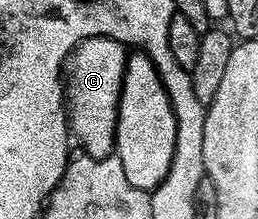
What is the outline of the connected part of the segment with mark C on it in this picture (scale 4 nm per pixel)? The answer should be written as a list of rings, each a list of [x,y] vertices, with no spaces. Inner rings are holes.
[[[106,36],[82,40],[67,61],[67,115],[72,135],[82,144],[84,155],[95,159],[114,155],[117,142],[117,104],[121,100],[121,87],[125,77],[126,45]]]

